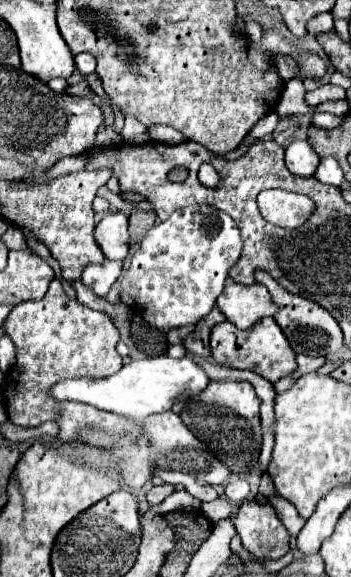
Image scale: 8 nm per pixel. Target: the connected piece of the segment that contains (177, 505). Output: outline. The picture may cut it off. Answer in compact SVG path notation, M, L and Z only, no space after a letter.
M175 491L168 496L161 504L152 506L141 518L140 521L151 521L155 514L166 514L173 511L191 511L199 509L202 502L190 495L188 492Z

